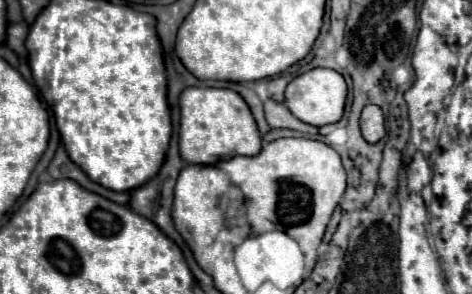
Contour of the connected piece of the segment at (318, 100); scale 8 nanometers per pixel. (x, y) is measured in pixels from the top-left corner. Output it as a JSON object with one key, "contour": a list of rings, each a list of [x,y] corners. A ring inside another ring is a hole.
{"contour":[[[315,67],[299,77],[295,77],[287,89],[285,89],[285,105],[287,109],[301,119],[303,123],[315,125],[315,127],[323,127],[329,123],[337,123],[343,115],[343,107],[345,107],[345,99],[347,99],[347,85],[345,79],[341,77],[341,73],[327,69],[327,67]]]}

